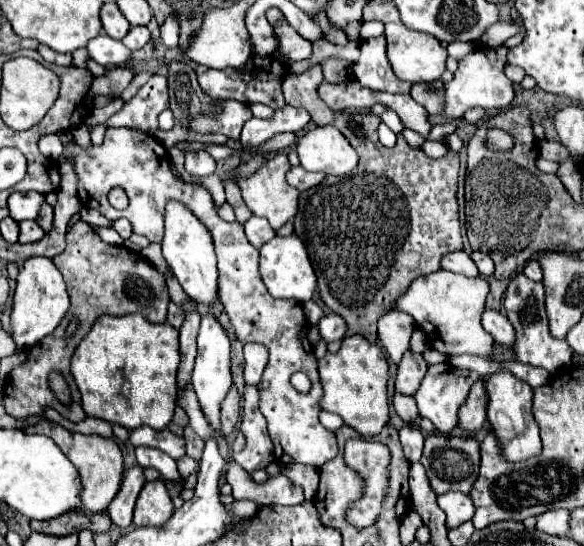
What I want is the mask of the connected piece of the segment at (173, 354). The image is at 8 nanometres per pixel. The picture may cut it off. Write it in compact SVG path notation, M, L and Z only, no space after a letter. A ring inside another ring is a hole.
M139 314L99 316L71 358L71 372L81 390L83 410L93 418L121 424L127 430L143 424L163 430L177 406L177 368L181 360L177 336L179 330L171 324L151 324Z

